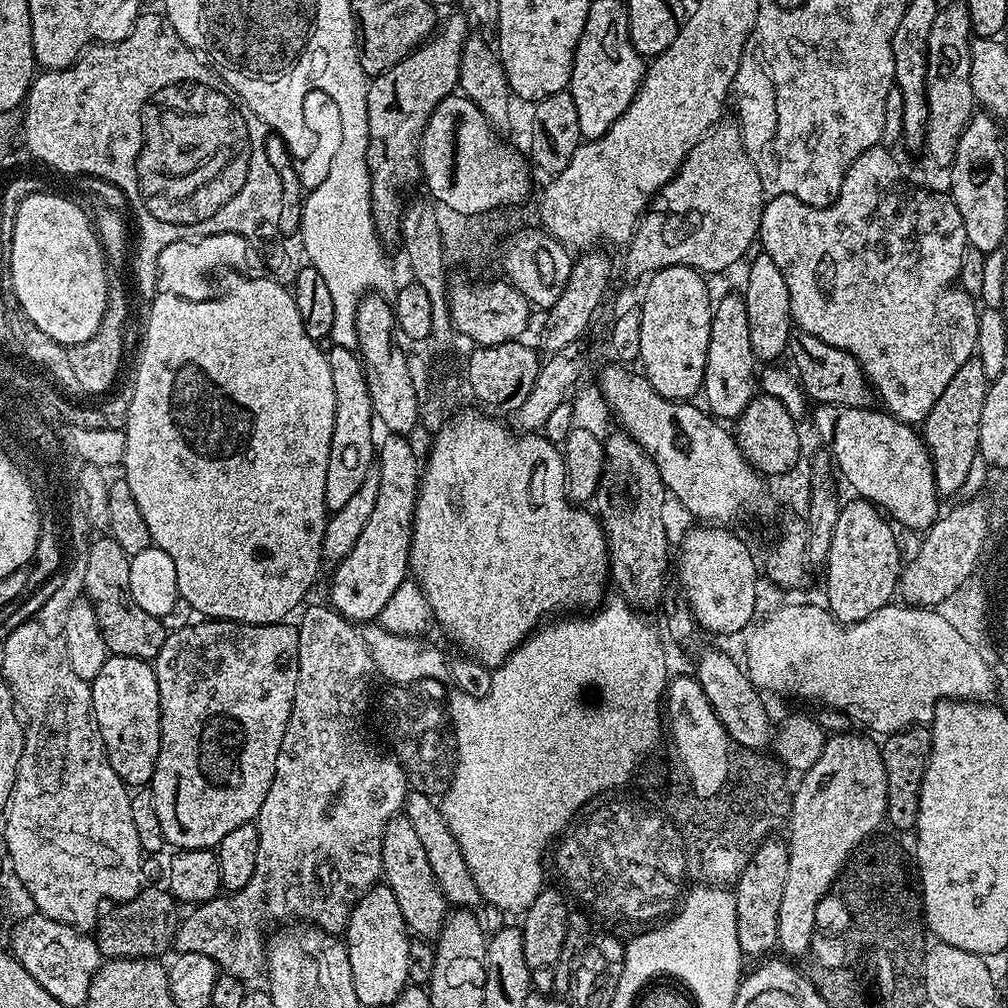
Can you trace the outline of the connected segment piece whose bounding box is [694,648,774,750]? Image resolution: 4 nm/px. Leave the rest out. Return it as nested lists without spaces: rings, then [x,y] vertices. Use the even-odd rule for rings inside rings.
[[[712,648],[697,658],[694,675],[699,680],[706,698],[712,703],[714,714],[718,714],[718,722],[726,726],[726,734],[730,734],[734,742],[757,750],[764,750],[767,744],[769,747],[774,736],[774,720],[772,724],[771,718],[768,717],[768,708],[764,705],[765,697],[760,689],[752,685],[747,671],[741,665],[740,668],[736,665],[734,657]]]

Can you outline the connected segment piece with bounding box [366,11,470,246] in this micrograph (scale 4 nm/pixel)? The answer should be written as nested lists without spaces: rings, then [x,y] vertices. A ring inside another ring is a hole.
[[[463,11],[460,12],[446,17],[445,20],[443,17],[442,27],[435,35],[425,40],[419,48],[415,48],[409,56],[403,56],[381,76],[371,77],[368,85],[366,118],[368,119],[368,169],[372,175],[372,217],[376,232],[380,235],[381,241],[388,246],[400,240],[400,221],[404,218],[406,207],[404,191],[411,184],[419,185],[422,180],[420,143],[424,137],[426,122],[430,114],[434,114],[438,102],[453,95],[460,82],[460,55],[470,35],[469,17]]]

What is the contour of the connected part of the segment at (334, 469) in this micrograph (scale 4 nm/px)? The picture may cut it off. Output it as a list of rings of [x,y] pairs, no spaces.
[[[334,347],[326,354],[330,362],[330,379],[334,381],[334,434],[330,446],[330,462],[326,466],[326,506],[329,513],[342,510],[358,486],[374,467],[374,440],[372,444],[372,424],[374,413],[368,389],[368,374],[364,361],[351,348]]]

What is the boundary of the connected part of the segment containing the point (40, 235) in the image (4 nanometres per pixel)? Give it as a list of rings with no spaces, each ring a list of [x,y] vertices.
[[[50,192],[34,193],[18,206],[11,247],[12,288],[17,302],[38,330],[60,345],[75,346],[93,336],[102,322],[107,302],[106,261],[87,211],[64,196],[51,196]]]

